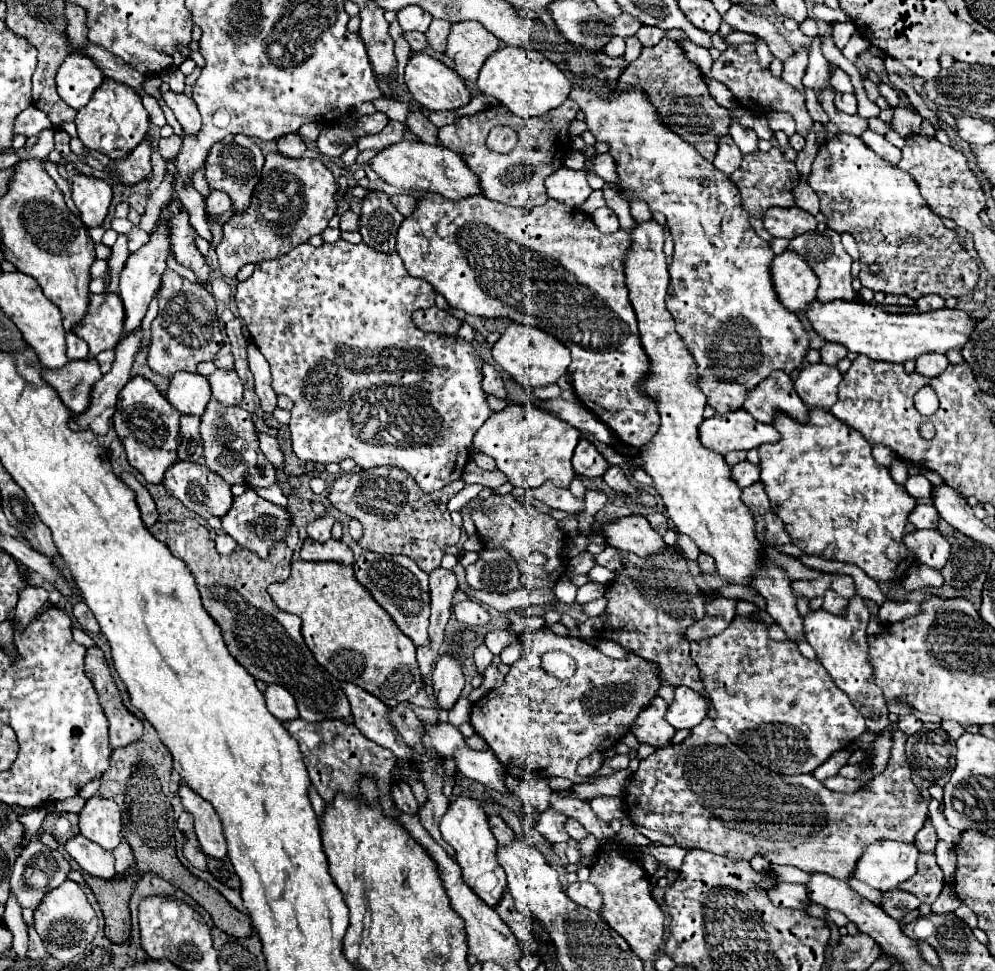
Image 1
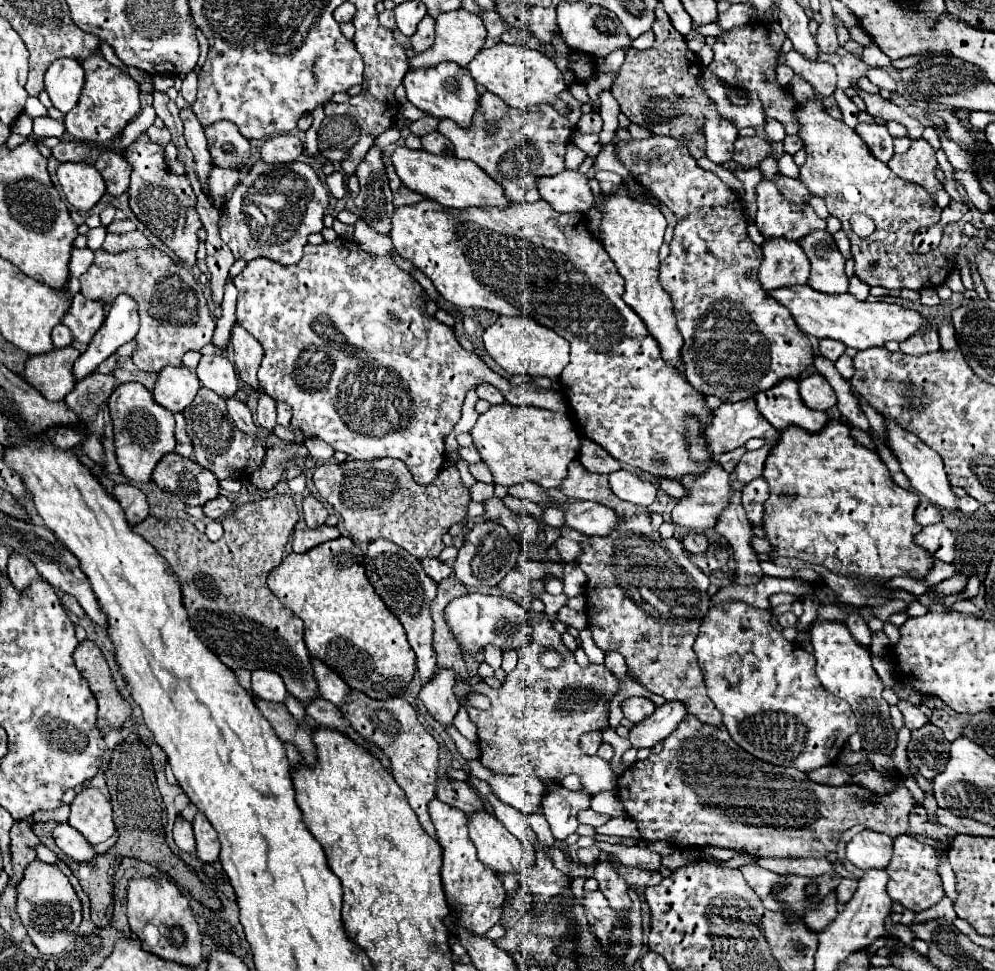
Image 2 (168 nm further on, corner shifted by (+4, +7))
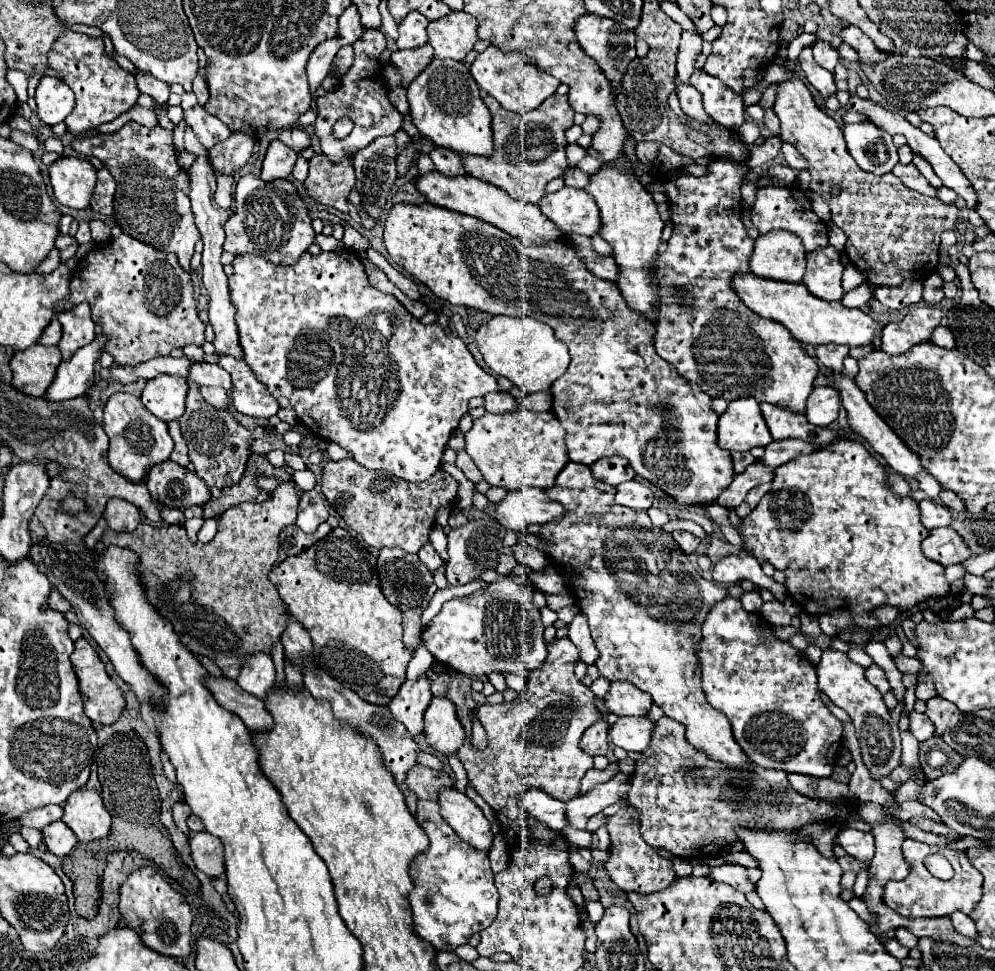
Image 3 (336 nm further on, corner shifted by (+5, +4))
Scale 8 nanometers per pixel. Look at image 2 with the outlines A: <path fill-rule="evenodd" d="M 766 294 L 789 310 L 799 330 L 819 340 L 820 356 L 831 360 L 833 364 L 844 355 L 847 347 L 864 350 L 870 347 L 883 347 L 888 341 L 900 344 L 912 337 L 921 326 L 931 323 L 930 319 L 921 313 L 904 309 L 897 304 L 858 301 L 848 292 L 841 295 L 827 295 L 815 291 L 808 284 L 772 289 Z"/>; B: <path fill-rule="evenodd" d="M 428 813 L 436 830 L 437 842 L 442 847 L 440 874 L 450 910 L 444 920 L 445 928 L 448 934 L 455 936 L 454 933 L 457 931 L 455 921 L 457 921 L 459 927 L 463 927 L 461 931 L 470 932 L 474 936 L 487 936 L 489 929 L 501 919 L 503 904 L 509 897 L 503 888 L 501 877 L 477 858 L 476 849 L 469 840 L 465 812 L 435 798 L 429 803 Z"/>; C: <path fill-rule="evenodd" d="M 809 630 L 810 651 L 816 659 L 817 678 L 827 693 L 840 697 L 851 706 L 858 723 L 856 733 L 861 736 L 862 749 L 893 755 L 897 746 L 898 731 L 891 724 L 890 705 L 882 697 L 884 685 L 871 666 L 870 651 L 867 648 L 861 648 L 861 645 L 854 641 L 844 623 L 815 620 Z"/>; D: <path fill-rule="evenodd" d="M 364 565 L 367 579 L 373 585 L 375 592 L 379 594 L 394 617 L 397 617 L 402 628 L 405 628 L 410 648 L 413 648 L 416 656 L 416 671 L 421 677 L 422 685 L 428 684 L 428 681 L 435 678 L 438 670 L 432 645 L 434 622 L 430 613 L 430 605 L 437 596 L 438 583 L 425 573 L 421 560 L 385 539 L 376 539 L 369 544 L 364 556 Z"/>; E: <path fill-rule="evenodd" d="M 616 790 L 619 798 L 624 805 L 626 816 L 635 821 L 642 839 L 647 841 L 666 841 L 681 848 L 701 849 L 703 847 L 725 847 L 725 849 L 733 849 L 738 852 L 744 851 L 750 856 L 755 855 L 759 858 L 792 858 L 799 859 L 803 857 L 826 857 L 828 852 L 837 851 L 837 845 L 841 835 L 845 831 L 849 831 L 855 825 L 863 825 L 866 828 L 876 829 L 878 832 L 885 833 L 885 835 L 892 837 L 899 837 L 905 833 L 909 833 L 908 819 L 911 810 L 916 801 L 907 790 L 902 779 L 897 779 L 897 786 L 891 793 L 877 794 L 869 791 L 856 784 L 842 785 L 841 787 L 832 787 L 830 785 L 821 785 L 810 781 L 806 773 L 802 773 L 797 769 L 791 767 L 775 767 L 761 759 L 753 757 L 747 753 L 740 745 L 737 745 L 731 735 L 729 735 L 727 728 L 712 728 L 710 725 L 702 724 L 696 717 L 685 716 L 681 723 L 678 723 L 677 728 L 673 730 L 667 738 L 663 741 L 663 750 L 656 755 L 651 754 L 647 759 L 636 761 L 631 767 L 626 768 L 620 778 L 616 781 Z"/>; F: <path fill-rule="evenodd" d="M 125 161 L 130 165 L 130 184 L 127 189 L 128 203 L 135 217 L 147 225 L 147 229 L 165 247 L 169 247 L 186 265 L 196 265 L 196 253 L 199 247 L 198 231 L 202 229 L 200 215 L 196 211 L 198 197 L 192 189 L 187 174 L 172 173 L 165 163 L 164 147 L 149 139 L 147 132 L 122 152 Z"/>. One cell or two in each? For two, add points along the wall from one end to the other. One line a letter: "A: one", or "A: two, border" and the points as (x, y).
A: two, border (819, 340), (821, 338), (833, 338), (847, 346)
B: one
C: one
D: one
E: one
F: one

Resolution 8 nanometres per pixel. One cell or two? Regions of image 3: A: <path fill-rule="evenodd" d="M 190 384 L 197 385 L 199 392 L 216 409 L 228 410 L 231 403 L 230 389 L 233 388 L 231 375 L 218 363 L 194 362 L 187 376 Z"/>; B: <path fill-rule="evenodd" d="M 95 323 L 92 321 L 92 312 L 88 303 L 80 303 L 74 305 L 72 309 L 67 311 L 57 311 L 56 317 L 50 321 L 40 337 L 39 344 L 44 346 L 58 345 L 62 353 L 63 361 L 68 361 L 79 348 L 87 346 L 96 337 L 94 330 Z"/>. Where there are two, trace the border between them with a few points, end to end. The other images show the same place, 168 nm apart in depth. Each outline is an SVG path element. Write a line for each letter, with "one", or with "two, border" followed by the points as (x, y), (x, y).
A: two, border (199, 387), (219, 386), (229, 392)
B: two, border (55, 318), (59, 321), (61, 327), (61, 337), (57, 344)

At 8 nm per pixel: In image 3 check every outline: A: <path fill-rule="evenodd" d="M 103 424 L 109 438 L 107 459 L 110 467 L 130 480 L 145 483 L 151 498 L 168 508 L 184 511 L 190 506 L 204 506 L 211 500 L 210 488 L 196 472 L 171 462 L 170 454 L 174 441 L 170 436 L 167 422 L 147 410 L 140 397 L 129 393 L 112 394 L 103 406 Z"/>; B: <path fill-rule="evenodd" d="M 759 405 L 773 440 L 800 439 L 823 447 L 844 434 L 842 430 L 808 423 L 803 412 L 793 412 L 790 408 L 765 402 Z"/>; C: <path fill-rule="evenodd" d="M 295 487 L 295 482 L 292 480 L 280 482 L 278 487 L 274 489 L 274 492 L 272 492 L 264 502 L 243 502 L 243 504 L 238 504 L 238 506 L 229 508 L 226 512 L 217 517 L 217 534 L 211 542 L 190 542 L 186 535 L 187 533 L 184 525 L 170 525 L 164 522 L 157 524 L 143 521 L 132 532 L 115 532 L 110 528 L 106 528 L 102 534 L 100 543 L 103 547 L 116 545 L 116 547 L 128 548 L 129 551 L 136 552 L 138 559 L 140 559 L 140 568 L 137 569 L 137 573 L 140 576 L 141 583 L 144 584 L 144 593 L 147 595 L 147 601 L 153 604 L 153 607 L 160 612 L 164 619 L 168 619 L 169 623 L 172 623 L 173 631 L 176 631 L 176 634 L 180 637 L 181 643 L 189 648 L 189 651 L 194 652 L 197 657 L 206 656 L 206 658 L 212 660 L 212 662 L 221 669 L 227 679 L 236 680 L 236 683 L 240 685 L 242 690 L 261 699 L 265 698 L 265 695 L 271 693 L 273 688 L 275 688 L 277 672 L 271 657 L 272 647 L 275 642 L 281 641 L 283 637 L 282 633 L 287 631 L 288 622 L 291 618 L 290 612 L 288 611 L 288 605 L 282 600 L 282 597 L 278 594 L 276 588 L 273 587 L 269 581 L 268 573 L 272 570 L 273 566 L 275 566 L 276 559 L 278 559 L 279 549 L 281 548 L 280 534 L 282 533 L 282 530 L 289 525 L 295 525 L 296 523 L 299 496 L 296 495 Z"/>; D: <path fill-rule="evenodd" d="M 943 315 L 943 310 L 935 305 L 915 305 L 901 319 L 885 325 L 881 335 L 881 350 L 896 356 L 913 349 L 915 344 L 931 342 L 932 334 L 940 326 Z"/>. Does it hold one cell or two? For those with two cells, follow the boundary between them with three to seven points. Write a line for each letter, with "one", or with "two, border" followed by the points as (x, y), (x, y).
A: two, border (168, 460), (165, 459), (156, 463), (147, 472), (145, 482)
B: one
C: two, border (270, 655), (258, 651), (249, 656), (240, 665), (240, 671), (236, 679)
D: one

